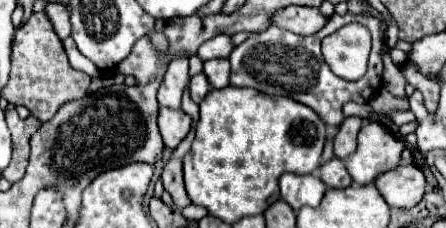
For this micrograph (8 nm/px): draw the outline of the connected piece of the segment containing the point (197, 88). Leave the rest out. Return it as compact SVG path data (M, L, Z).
M195 74L191 78L191 82L189 82L189 94L191 94L191 100L195 104L201 104L201 100L207 96L209 90L211 90L211 86L209 86L205 74Z

